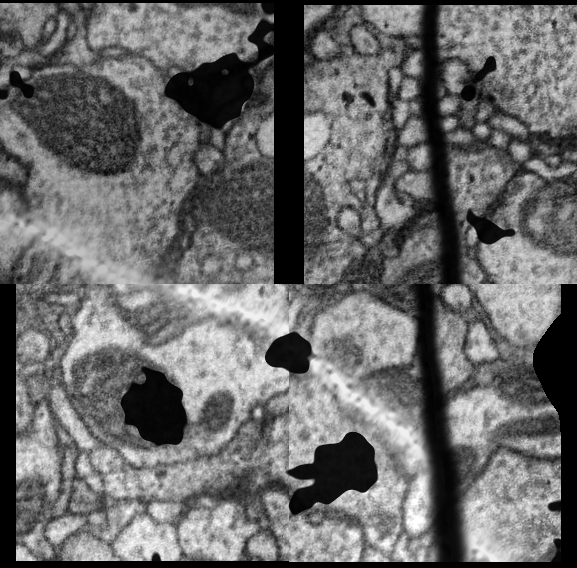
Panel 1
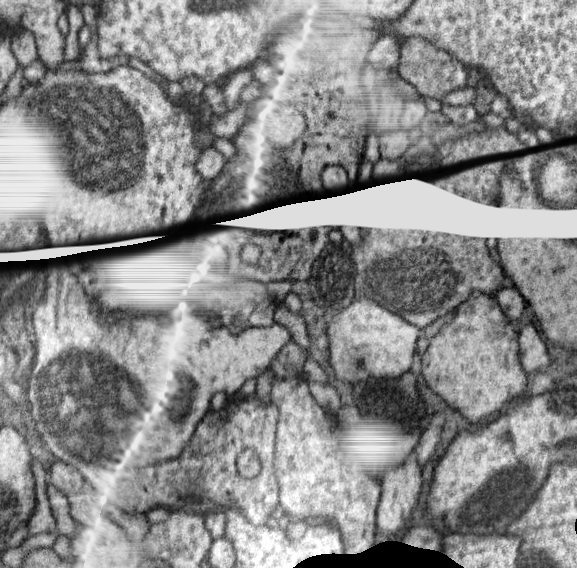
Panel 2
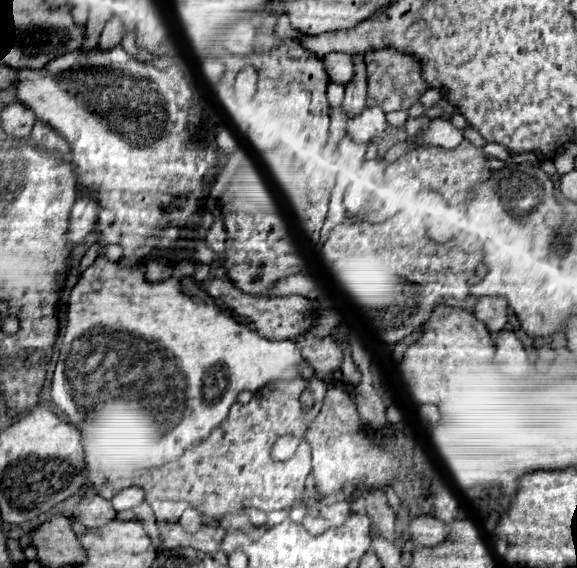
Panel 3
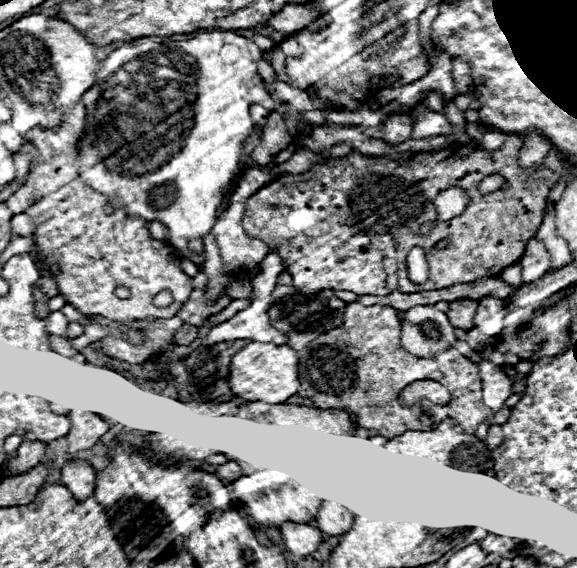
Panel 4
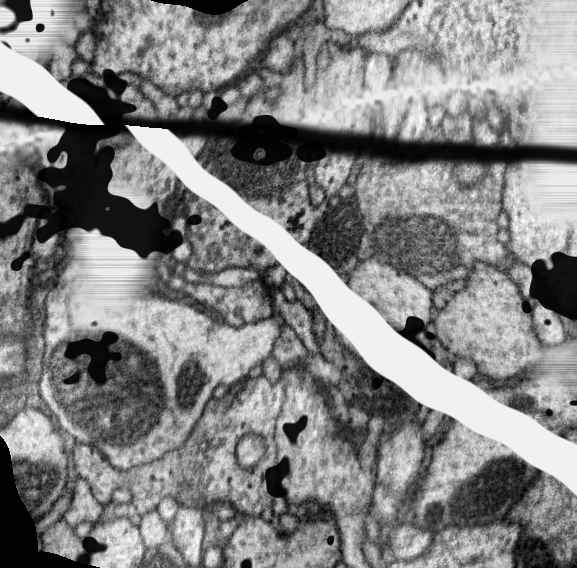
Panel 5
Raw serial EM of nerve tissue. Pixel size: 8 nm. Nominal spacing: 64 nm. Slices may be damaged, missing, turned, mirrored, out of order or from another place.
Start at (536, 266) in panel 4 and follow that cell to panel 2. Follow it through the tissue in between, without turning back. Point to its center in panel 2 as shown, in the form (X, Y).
(385, 55)

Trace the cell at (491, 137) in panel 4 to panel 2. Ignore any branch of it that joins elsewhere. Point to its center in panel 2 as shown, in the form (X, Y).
(263, 72)

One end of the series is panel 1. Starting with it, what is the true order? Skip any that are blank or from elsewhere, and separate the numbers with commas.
1, 2, 5, 3, 4

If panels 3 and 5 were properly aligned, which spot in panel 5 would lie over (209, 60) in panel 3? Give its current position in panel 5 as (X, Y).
(242, 73)

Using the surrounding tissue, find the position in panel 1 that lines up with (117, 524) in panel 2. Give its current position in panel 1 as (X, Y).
(156, 518)

